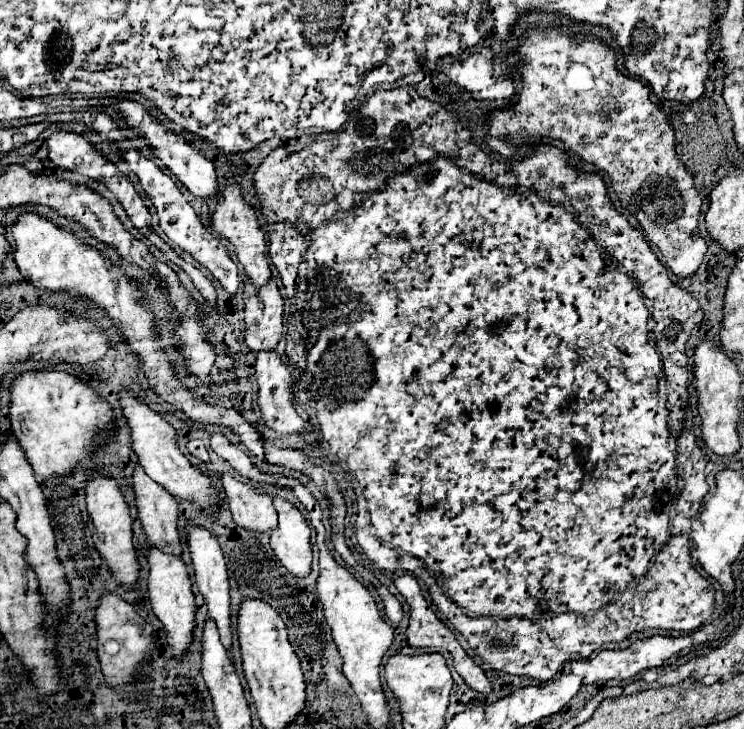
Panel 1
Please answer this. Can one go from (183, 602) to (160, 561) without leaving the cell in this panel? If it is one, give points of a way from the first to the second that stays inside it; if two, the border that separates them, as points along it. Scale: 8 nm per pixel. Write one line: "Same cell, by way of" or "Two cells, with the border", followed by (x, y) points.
Same cell, by way of (182, 598)

